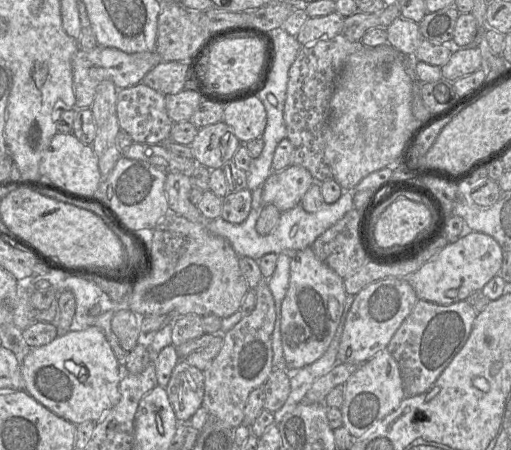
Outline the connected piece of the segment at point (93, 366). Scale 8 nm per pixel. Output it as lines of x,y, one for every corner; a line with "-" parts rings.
97,326
69,330
46,345
33,348
21,361
24,389
54,414
76,425
85,421
100,421
120,398
121,365
104,332

